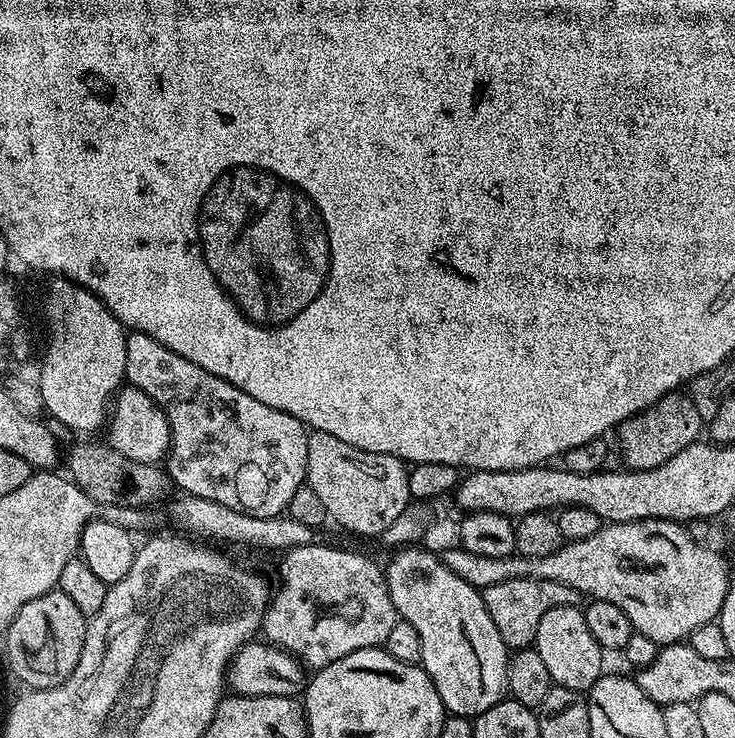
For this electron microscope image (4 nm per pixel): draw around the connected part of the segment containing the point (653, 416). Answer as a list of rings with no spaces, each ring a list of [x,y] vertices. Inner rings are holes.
[[[677,390],[669,396],[663,396],[646,410],[634,414],[629,420],[623,420],[618,426],[619,432],[618,451],[623,463],[629,469],[641,472],[662,466],[662,462],[674,458],[678,450],[686,450],[686,446],[697,443],[702,436],[702,421],[691,395]]]

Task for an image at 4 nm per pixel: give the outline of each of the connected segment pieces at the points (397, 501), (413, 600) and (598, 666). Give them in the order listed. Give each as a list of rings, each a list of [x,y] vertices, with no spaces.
[[[315,430],[308,434],[308,475],[306,486],[326,506],[329,521],[341,524],[356,536],[380,538],[410,503],[408,468],[405,461],[386,454],[358,450],[334,434]]]
[[[405,546],[391,553],[392,561],[386,564],[390,602],[394,602],[397,617],[410,622],[410,626],[418,630],[418,638],[422,642],[420,664],[430,682],[434,682],[434,690],[438,690],[438,698],[442,698],[445,713],[469,718],[481,716],[486,710],[490,710],[490,706],[505,699],[508,691],[510,650],[502,642],[498,626],[494,626],[493,620],[490,619],[481,589],[458,578],[458,574],[446,567],[437,553],[435,556],[420,547],[424,546]]]
[[[554,606],[554,610],[546,610],[546,614],[542,614],[542,622],[538,622],[534,647],[542,658],[542,663],[546,665],[546,670],[550,670],[550,678],[557,688],[587,693],[605,671],[605,653],[598,646],[598,642],[594,642],[579,607]]]

